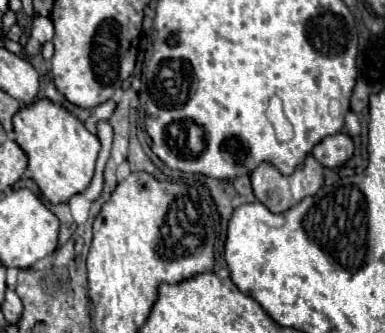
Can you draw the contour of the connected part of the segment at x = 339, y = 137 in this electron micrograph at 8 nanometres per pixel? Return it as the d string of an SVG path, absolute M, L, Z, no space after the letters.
M336 133L330 137L324 137L314 149L312 155L324 165L324 167L338 167L342 165L346 159L350 159L354 153L354 143L350 139L350 135L346 133Z

